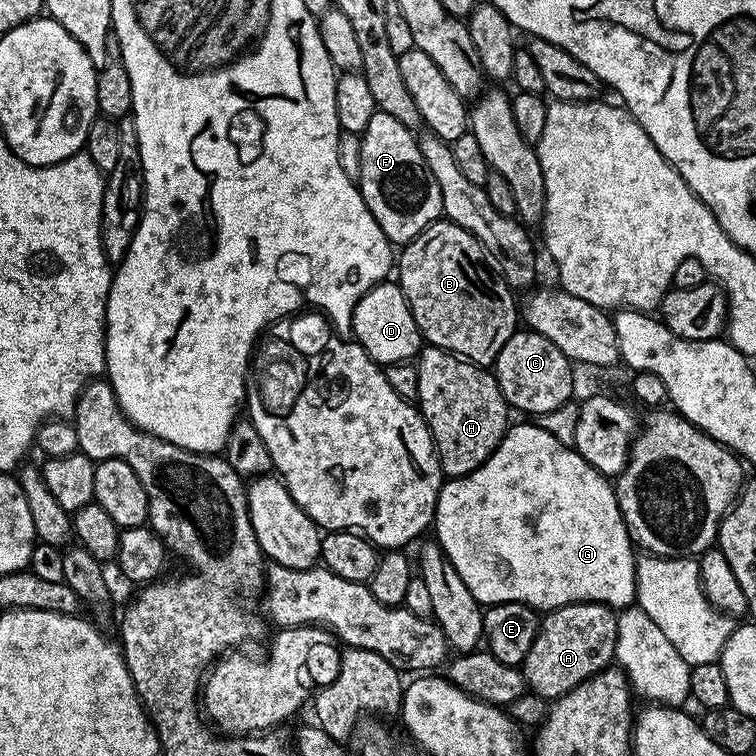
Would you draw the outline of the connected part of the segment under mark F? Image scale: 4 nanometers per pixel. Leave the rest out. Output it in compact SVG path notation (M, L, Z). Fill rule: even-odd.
M377 110L360 136L360 144L358 187L362 198L384 237L396 246L408 244L419 232L441 219L444 210L438 182L434 182L434 174L430 174L422 158L417 137L398 118L390 118L390 114Z

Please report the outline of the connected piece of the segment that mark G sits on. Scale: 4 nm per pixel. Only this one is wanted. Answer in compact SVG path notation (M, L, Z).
M528 422L532 424L516 424L513 423L505 432L502 442L490 454L490 458L480 468L475 468L469 476L458 476L449 479L447 483L441 487L440 497L436 503L436 518L434 521L435 539L438 541L442 551L448 555L448 561L454 566L454 570L458 570L458 574L462 574L462 582L466 582L466 586L470 590L470 594L474 594L474 598L481 606L490 604L505 604L506 602L518 602L519 604L529 604L530 607L537 610L551 610L553 608L561 608L567 604L582 604L591 602L593 604L606 604L613 610L621 610L631 607L636 604L636 562L638 559L637 553L632 553L634 549L634 541L628 535L628 527L624 521L624 515L620 513L620 503L616 500L616 489L610 483L609 477L603 476L598 470L594 470L594 466L590 466L590 462L586 462L586 458L582 458L576 453L575 447L558 442L558 438L554 438L554 434L550 434L546 429L540 427L539 423Z

